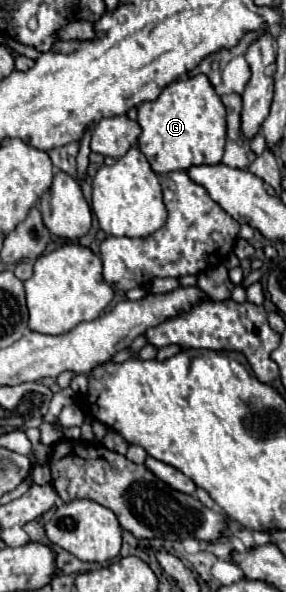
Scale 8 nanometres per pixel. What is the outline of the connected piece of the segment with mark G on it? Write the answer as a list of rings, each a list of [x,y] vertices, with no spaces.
[[[196,74],[186,80],[174,80],[162,90],[162,94],[156,100],[142,102],[138,106],[138,124],[142,128],[142,134],[138,138],[138,148],[148,158],[156,174],[186,170],[194,164],[218,164],[222,160],[224,142],[226,142],[226,108],[220,96],[216,94],[214,86],[210,84],[210,80],[202,74]]]

